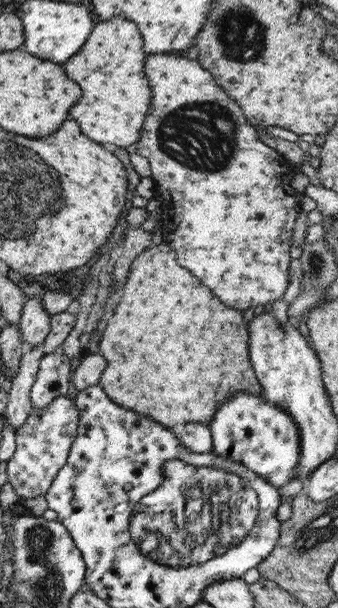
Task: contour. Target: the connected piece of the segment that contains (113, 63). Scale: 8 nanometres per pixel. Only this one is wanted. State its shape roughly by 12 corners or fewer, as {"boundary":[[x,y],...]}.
{"boundary":[[93,25],[63,63],[68,115],[103,147],[138,141],[151,101],[136,25]]}

